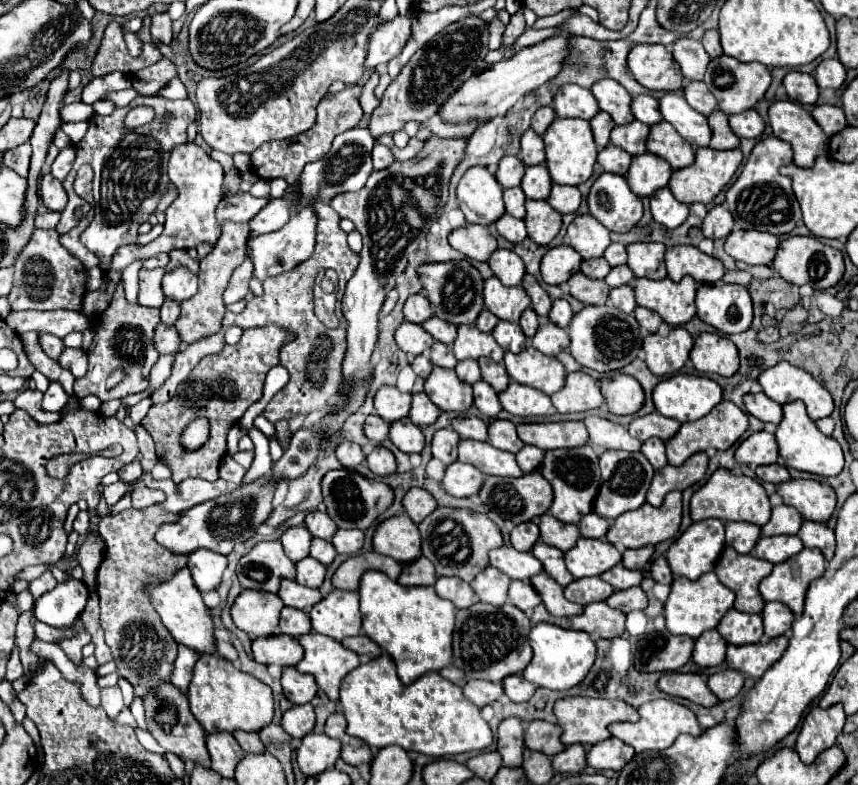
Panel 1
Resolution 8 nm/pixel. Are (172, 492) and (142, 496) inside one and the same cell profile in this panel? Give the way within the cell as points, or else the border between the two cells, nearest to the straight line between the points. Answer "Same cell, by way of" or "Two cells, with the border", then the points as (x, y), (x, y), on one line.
Two cells, with the border (142, 483), (146, 486), (149, 485), (151, 488), (154, 488), (154, 490), (164, 491), (166, 499), (164, 503), (160, 504)

